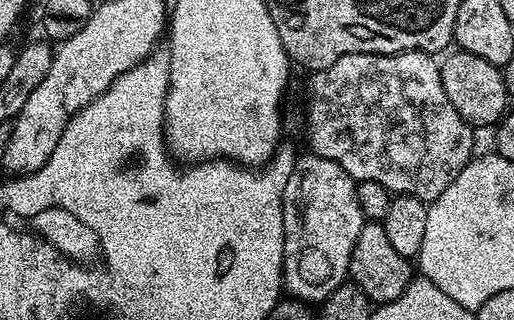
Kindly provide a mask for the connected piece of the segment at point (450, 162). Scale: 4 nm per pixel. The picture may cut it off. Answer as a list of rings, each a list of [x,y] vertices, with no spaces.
[[[357,52],[344,54],[344,58],[336,58],[332,66],[315,71],[310,80],[310,105],[306,108],[306,132],[310,135],[309,151],[315,156],[336,162],[352,179],[357,182],[380,182],[391,194],[415,196],[424,201],[435,200],[448,190],[448,186],[458,177],[460,170],[469,164],[475,155],[474,132],[475,129],[467,124],[466,119],[458,113],[456,106],[448,102],[448,94],[444,94],[444,82],[439,61],[433,55],[425,52],[393,52],[387,56],[381,52]]]

